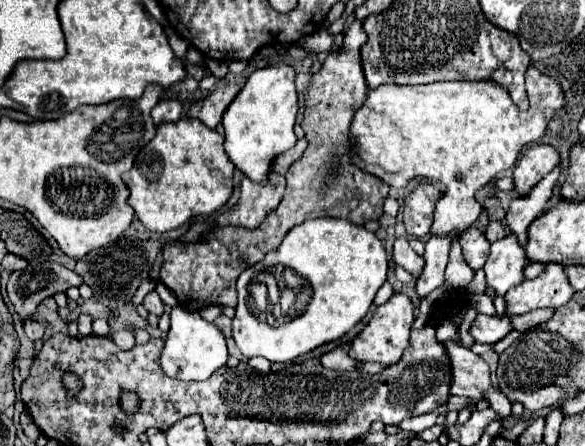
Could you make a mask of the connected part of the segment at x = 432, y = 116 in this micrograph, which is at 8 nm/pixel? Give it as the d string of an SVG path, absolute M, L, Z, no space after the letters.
M535 66L527 68L527 96L529 96L529 110L521 112L511 100L505 88L497 88L497 84L483 82L437 82L427 86L381 86L367 92L367 100L363 106L353 114L349 134L355 140L355 152L351 154L351 162L357 168L377 176L391 188L403 188L413 178L433 178L445 184L445 196L437 200L435 206L435 220L431 224L433 236L449 236L451 250L449 250L449 264L445 270L445 282L453 288L467 288L473 280L475 270L465 262L459 236L477 220L481 214L481 204L475 200L475 192L483 188L493 176L507 172L515 166L523 146L539 142L545 134L545 128L553 114L565 104L563 90L557 80L539 74Z

